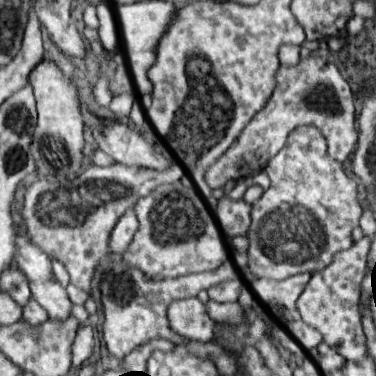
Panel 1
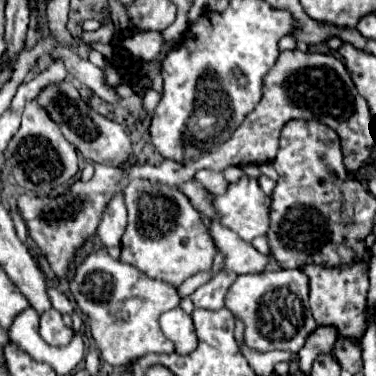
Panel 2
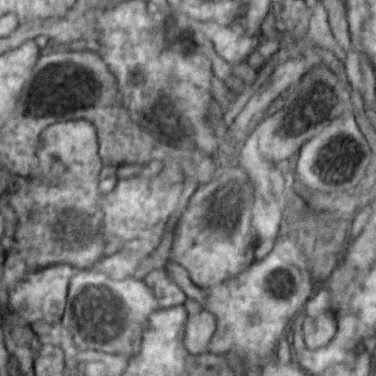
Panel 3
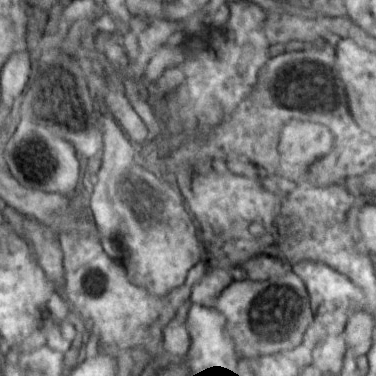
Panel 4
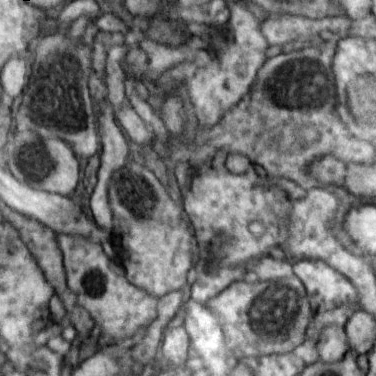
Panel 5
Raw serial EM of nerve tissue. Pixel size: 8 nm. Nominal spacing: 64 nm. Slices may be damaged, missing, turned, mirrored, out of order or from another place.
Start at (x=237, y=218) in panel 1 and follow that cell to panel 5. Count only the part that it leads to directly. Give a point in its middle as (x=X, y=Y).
(x=235, y=218)

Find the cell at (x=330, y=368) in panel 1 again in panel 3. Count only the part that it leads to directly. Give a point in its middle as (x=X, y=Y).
(x=22, y=343)

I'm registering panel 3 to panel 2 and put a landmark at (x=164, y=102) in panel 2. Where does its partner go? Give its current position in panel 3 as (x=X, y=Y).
(x=211, y=102)

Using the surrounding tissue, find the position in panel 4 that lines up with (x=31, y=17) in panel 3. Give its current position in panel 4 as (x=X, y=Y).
(x=344, y=17)

